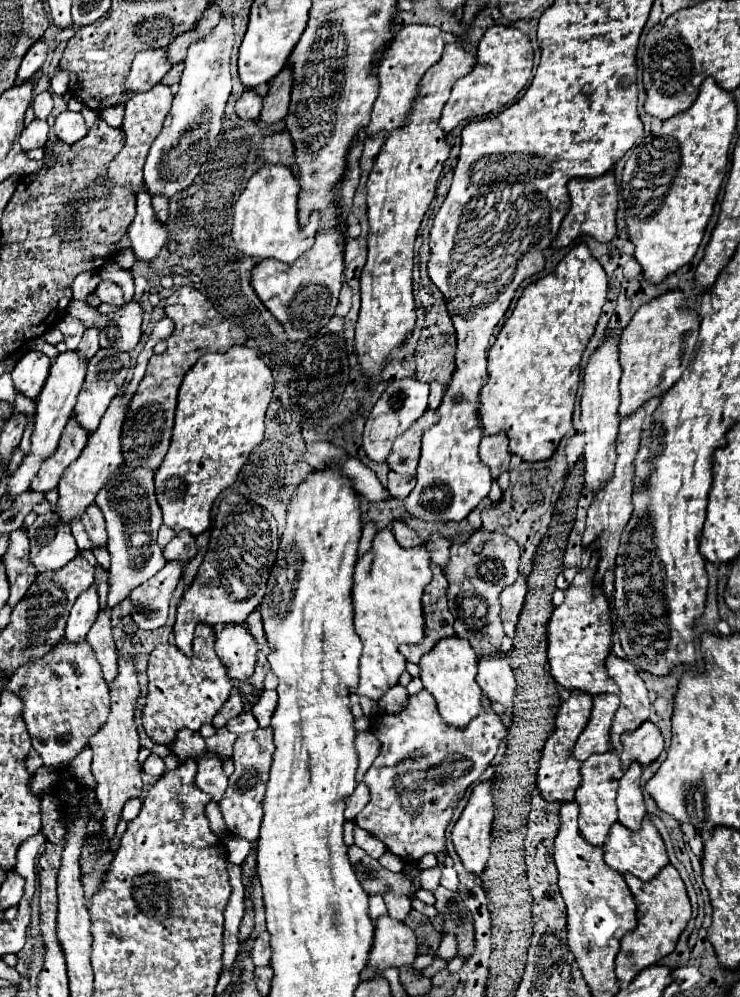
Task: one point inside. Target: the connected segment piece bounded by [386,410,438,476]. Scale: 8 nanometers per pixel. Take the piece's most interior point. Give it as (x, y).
(403, 459)

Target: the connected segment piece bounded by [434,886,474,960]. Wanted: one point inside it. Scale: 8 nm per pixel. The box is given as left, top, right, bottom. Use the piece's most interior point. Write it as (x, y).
(455, 919)

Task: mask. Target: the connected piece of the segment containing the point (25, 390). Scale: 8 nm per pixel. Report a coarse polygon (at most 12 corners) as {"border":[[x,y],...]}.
{"border":[[26,352],[12,380],[26,398],[36,398],[48,378],[50,358]]}

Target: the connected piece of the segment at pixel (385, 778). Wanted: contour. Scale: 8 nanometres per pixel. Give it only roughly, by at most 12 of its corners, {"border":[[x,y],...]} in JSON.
{"border":[[432,694],[376,716],[356,826],[404,862],[446,854],[458,800],[506,728]]}

